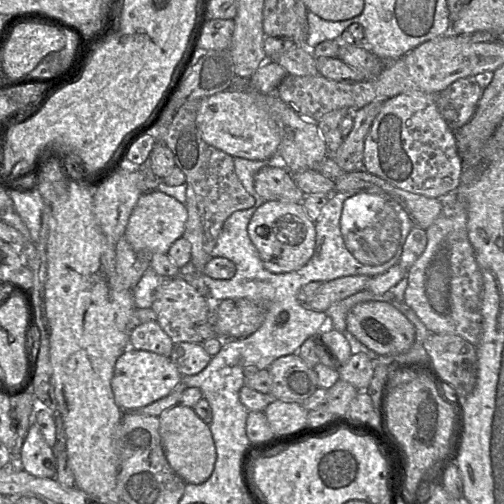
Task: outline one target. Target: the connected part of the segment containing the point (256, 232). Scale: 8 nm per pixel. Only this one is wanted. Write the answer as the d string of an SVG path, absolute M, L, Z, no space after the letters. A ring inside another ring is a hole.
M265 202L252 216L247 231L264 268L271 273L298 270L313 256L316 243L315 222L307 216L302 203Z

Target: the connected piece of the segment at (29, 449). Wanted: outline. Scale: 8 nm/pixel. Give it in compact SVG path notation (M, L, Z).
M31 423L20 450L22 470L39 478L54 478L56 461L53 449L44 440L39 428Z

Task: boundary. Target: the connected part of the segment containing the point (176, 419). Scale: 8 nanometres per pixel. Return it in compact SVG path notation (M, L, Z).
M182 405L164 410L158 418L161 443L171 468L186 484L205 482L211 476L216 461L216 449L209 425L196 415L193 408Z

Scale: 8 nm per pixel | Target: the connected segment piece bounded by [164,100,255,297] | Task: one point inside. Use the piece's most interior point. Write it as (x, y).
(213, 191)

